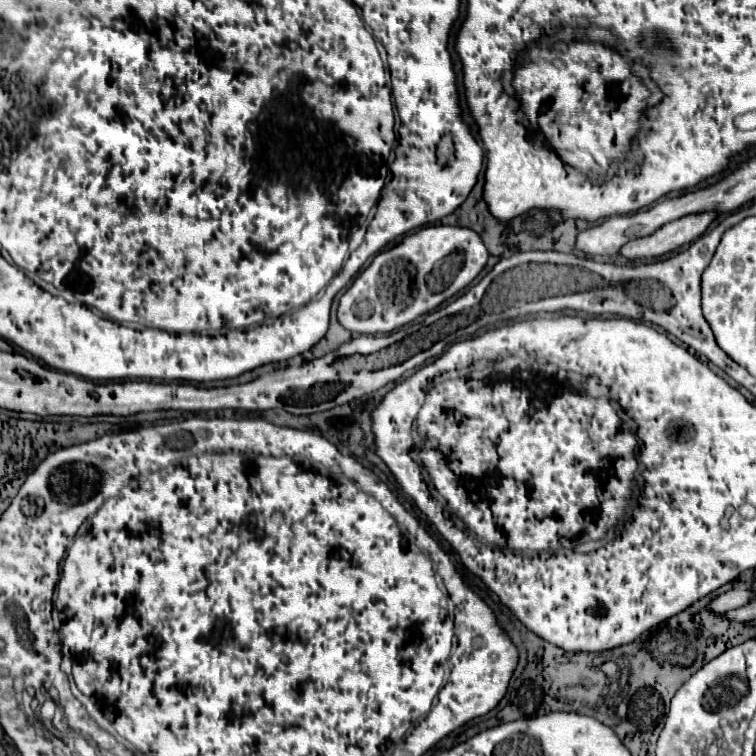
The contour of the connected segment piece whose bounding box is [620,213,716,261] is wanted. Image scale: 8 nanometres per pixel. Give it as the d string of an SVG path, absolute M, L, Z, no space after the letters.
M694 215L694 217L684 217L672 223L666 223L660 227L656 233L640 239L632 239L628 245L620 249L620 255L628 261L636 259L658 259L682 245L694 243L706 229L708 225L716 219L716 215Z

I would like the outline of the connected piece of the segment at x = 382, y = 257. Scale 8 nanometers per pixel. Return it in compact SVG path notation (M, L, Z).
M446 225L424 227L372 259L340 297L338 321L352 333L392 333L462 291L478 277L486 261L488 251L472 229Z

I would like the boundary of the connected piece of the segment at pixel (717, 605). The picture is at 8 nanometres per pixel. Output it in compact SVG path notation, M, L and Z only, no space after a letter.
M732 589L732 591L726 591L718 597L714 597L708 607L714 611L714 613L724 613L724 611L730 611L730 609L736 609L740 605L744 605L746 601L750 601L754 595L748 591L748 589Z

